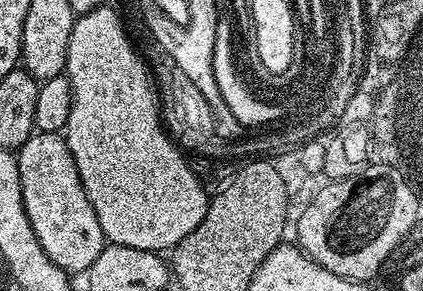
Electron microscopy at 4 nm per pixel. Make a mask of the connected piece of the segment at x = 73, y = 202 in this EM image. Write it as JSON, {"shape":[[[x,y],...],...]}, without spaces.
{"shape":[[[58,133],[32,135],[18,148],[17,156],[25,211],[45,255],[68,275],[86,274],[93,259],[101,255],[105,238],[66,140]]]}

